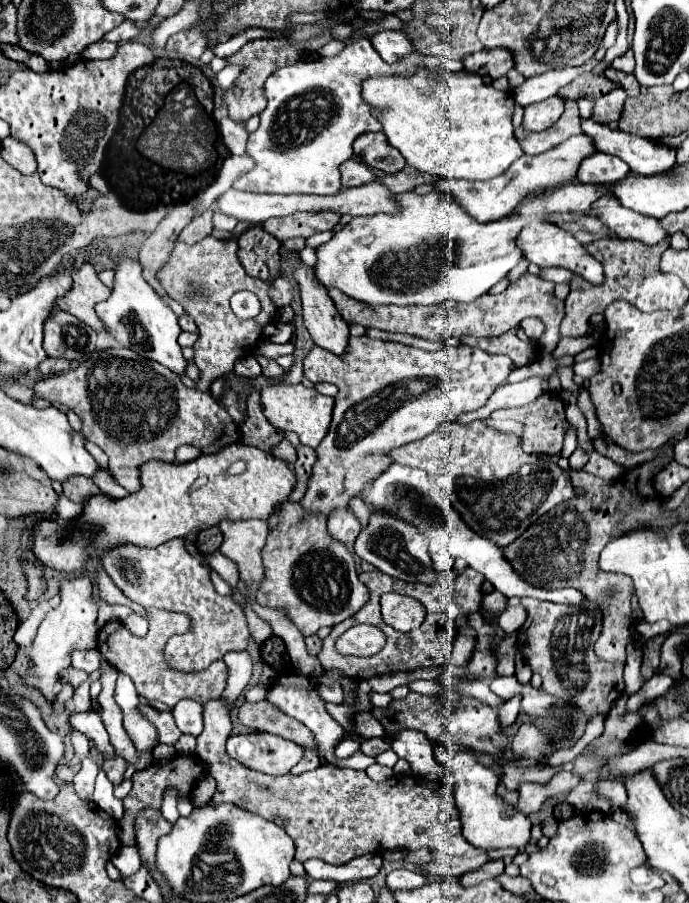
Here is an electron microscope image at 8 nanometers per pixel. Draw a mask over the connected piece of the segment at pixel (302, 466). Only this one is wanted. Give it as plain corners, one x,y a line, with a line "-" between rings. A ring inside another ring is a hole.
298,445
298,459
296,459
296,463
294,463
294,469
296,469
296,475
298,475
298,483
296,483
296,491
292,491
290,501
302,499
302,495
304,495
304,491
306,491
308,487
308,477
310,477
310,473
312,473
314,461
316,461
316,451
314,451
312,447
302,447
302,445

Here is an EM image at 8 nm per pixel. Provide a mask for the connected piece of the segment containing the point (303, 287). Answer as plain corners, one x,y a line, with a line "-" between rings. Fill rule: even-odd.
304,263
296,271
296,281
302,295
304,325
310,331
314,343
342,357
348,347
348,325
338,315
326,289
314,283
312,271

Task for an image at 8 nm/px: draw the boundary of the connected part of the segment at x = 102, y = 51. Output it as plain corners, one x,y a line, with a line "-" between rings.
96,41
82,51
82,57
84,59
112,59
112,55
116,55
116,51
118,51
116,43

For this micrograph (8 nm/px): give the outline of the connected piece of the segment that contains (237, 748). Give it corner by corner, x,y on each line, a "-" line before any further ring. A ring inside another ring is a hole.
262,731
230,735
226,751
246,767
268,775
284,775
304,757
298,743

